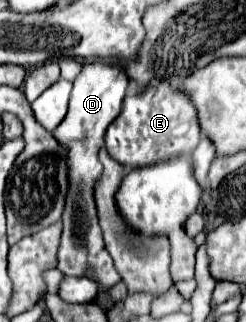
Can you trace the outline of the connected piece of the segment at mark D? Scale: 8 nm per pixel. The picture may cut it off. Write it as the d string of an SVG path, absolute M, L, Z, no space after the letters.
M113 63L83 65L83 71L73 83L69 111L65 119L59 123L59 127L53 131L55 141L65 149L65 155L67 155L67 181L69 181L65 209L61 217L63 233L61 233L61 245L57 251L57 269L63 275L71 275L71 277L83 277L87 271L93 271L93 279L97 279L99 287L103 289L109 289L115 283L119 283L121 277L113 267L111 255L105 251L105 243L103 243L103 235L97 219L97 207L93 199L97 179L103 173L103 165L97 153L103 145L103 135L109 123L121 111L127 83L129 79L125 77L125 73Z

